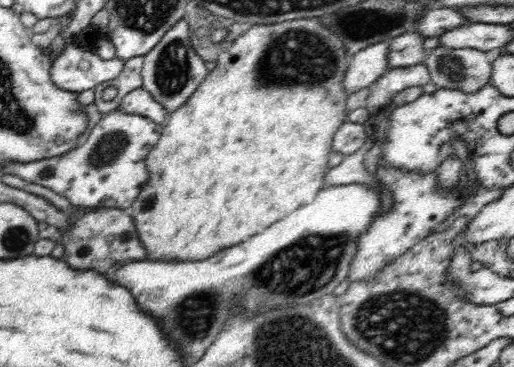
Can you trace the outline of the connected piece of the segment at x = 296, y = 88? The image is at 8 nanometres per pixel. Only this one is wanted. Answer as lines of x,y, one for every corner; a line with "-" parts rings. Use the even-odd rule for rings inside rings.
300,18
272,25
246,26
243,35
219,53
216,67
207,75
194,95
180,109
176,109
166,117
161,138
148,152
145,159
148,179
128,208
137,231
137,238
144,248
145,259
162,263
204,261
215,253
238,245
264,231
275,221
280,221
300,206
311,202
324,187
325,175
329,168
327,157
333,150
332,138
344,117
344,105
348,95
343,93
341,81
348,62
349,56
342,46
342,40
328,31
319,18

